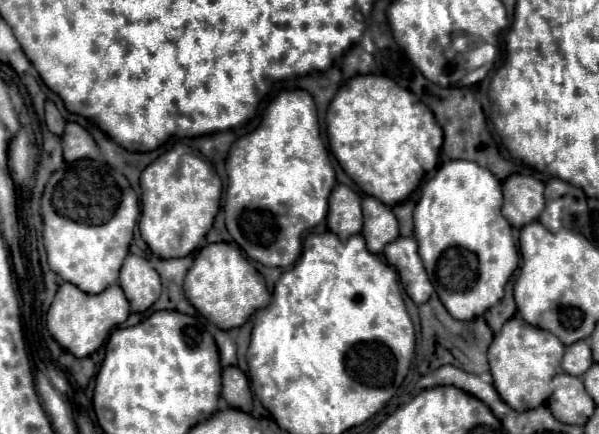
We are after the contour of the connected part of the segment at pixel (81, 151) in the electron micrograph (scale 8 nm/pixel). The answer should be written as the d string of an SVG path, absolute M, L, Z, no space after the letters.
M69 122L63 134L63 156L67 162L81 158L97 158L99 148L93 136L83 126L79 126L77 122Z

